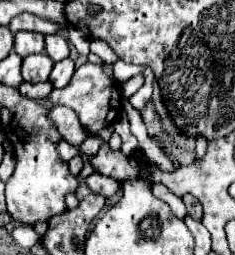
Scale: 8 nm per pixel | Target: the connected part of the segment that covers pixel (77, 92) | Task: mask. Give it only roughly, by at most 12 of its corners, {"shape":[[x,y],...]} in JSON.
{"shape":[[83,63],[53,105],[77,111],[95,135],[119,117],[119,83]]}

